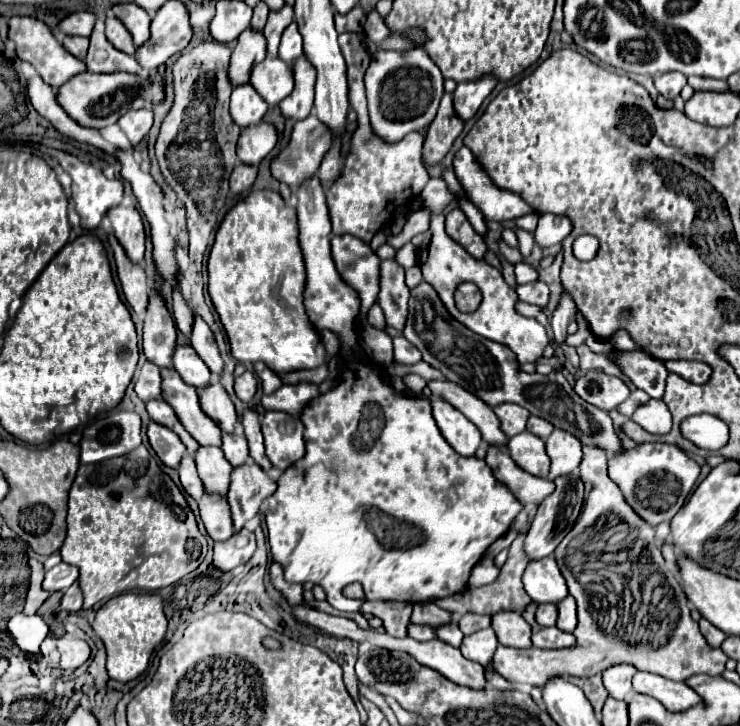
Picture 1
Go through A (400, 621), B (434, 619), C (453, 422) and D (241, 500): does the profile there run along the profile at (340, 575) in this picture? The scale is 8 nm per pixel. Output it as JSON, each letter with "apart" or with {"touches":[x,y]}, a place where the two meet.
{"A":{"touches":[385,600]},"B":{"touches":[423,601]},"C":{"touches":[443,435]},"D":{"touches":[272,492]}}

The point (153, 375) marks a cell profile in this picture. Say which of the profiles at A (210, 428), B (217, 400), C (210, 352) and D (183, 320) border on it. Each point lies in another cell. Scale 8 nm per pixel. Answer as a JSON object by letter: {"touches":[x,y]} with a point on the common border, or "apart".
{"A":{"touches":[161,382]},"B":"apart","C":"apart","D":"apart"}

